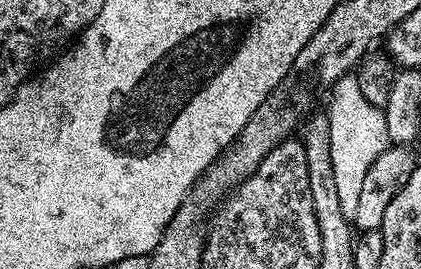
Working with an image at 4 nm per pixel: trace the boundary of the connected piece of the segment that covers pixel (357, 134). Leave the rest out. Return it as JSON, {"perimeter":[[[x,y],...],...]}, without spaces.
{"perimeter":[[[357,76],[341,77],[332,87],[333,93],[330,110],[326,109],[324,114],[331,125],[332,170],[333,178],[336,179],[340,207],[343,208],[344,216],[350,219],[359,206],[364,175],[372,167],[372,163],[376,162],[377,157],[392,144],[388,137],[388,123],[385,122],[383,109],[372,107],[372,103],[364,99]]]}

